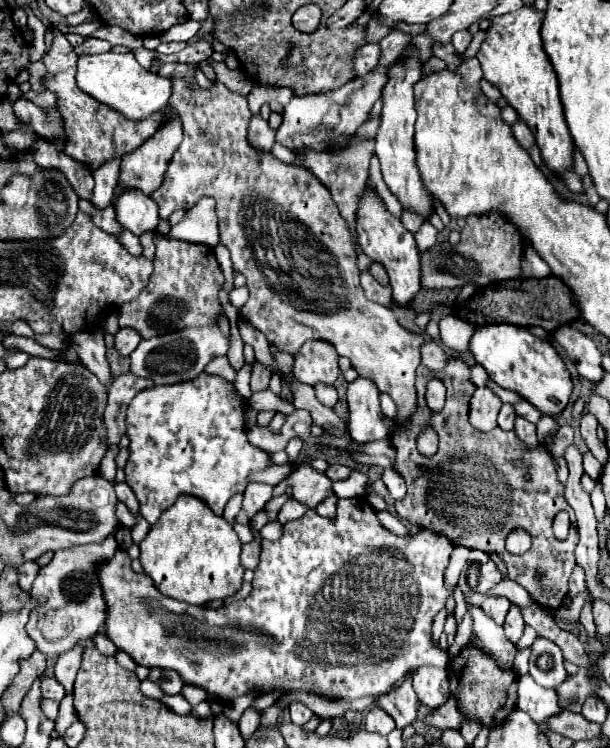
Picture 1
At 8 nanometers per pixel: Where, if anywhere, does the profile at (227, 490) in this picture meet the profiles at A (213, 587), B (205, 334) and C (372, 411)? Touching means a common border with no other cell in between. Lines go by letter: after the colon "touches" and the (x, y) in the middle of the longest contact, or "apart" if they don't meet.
A: touches (193, 497)
B: touches (180, 382)
C: apart

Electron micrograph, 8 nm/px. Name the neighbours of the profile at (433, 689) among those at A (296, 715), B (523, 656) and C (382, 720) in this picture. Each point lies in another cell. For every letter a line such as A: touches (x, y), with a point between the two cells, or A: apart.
A: apart
B: apart
C: apart

